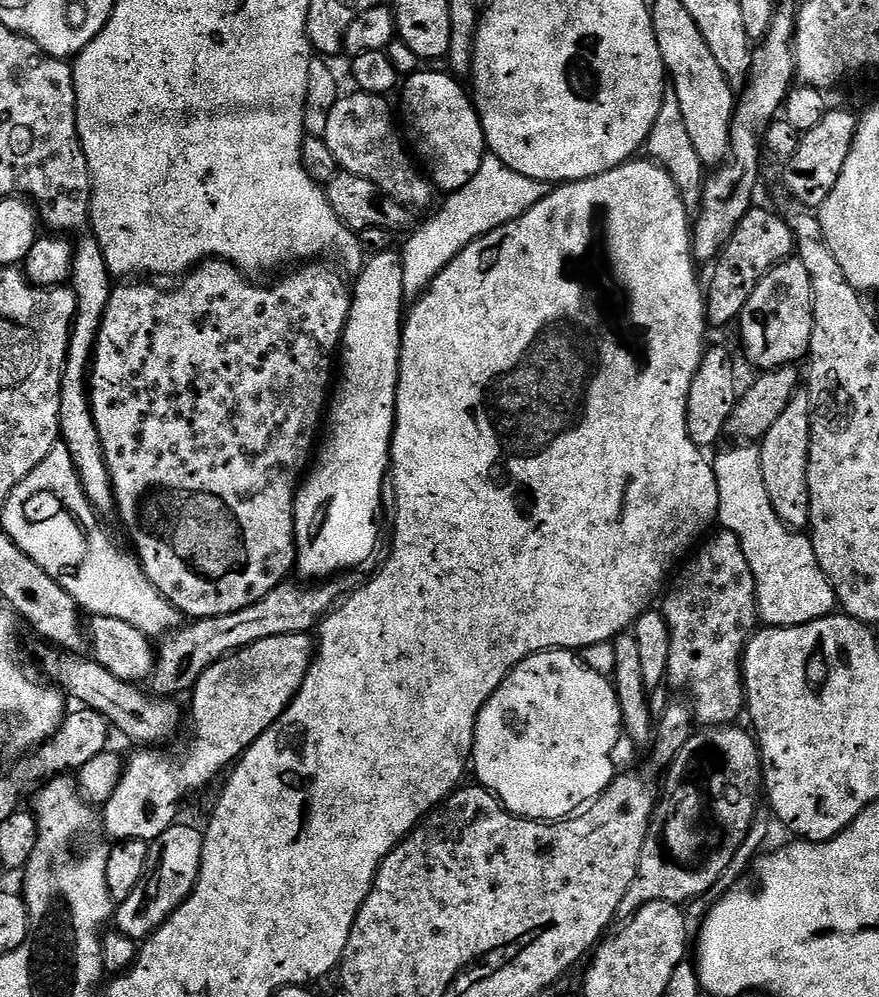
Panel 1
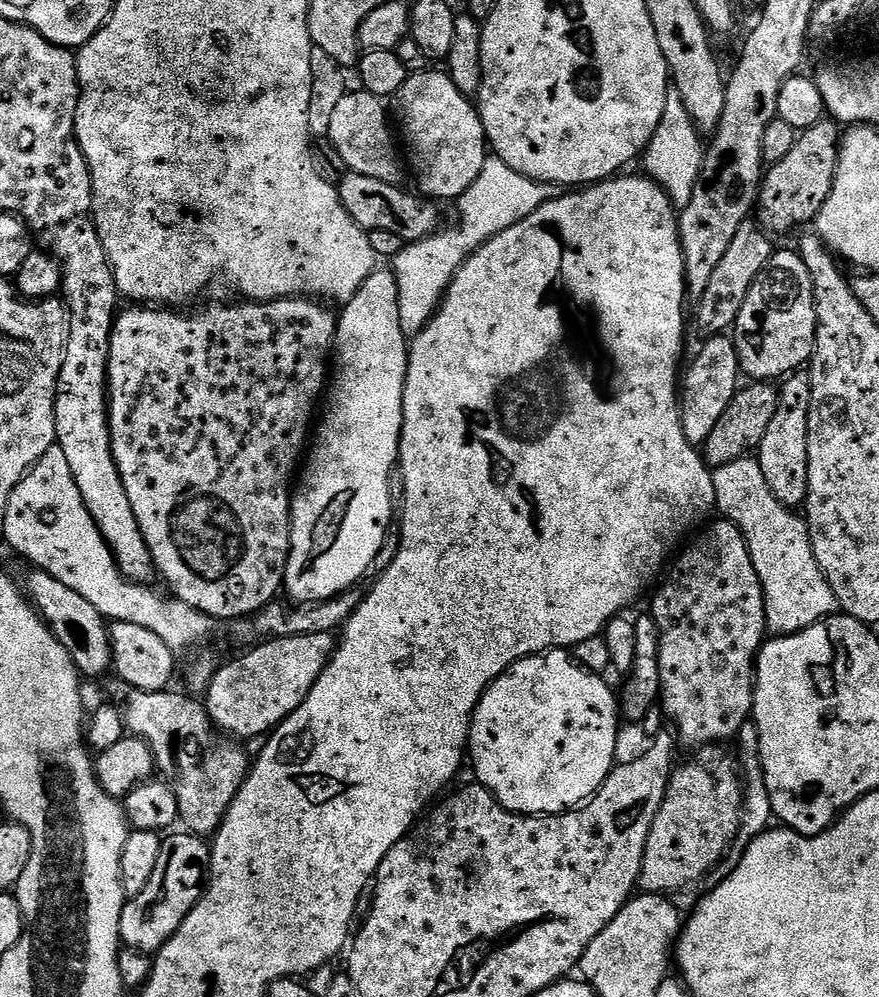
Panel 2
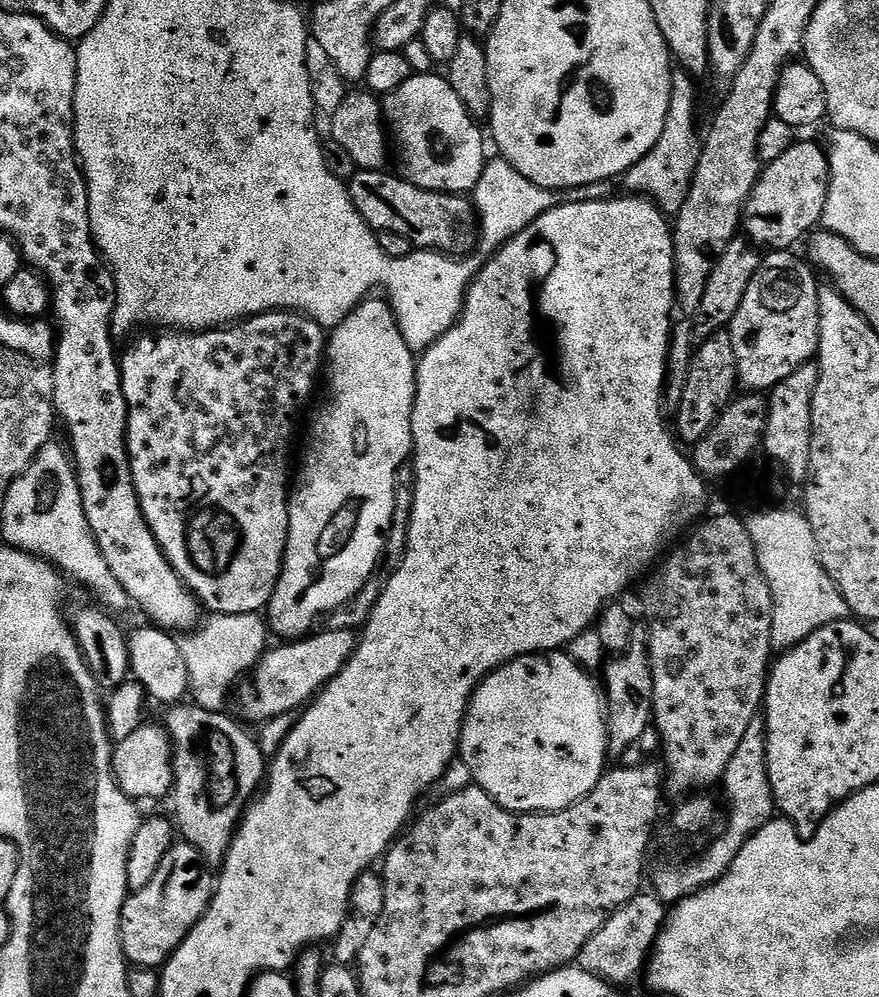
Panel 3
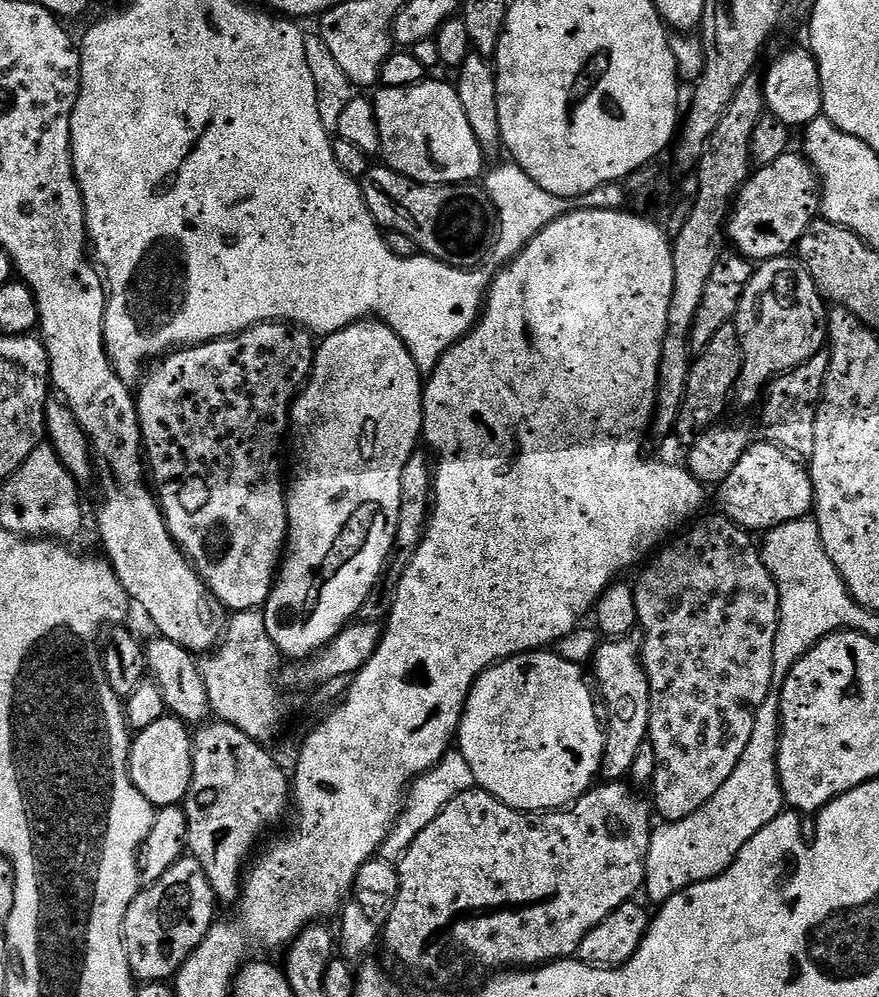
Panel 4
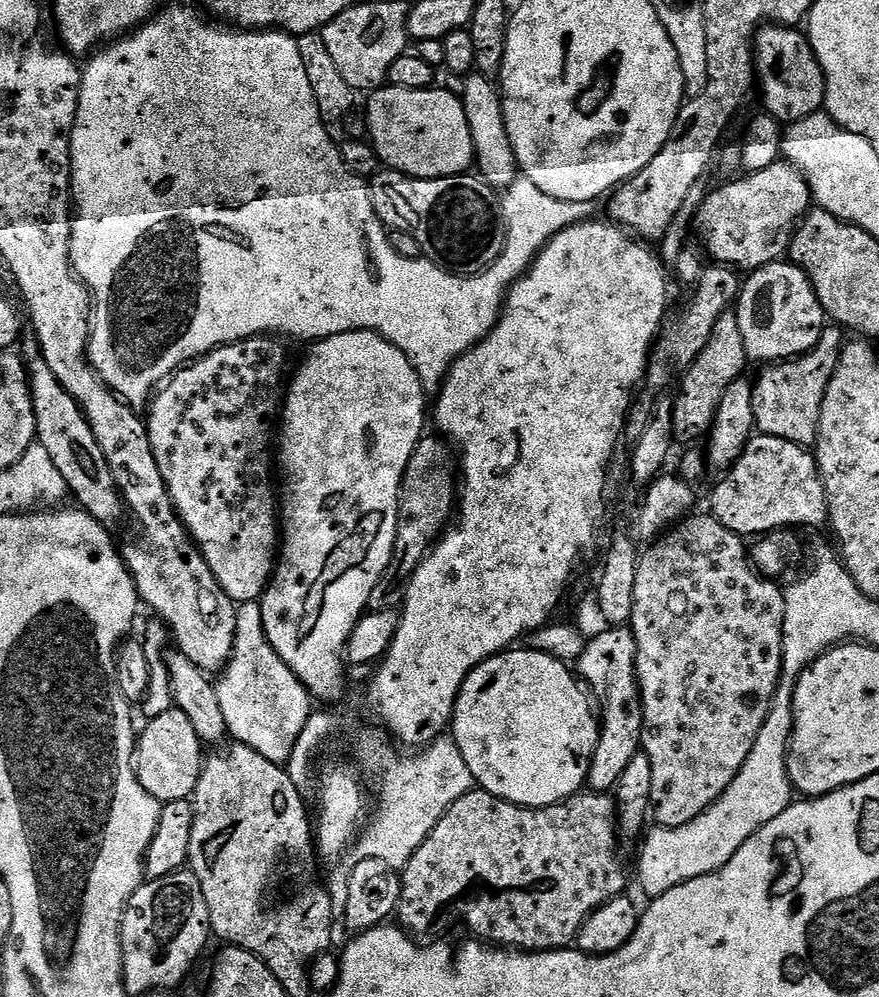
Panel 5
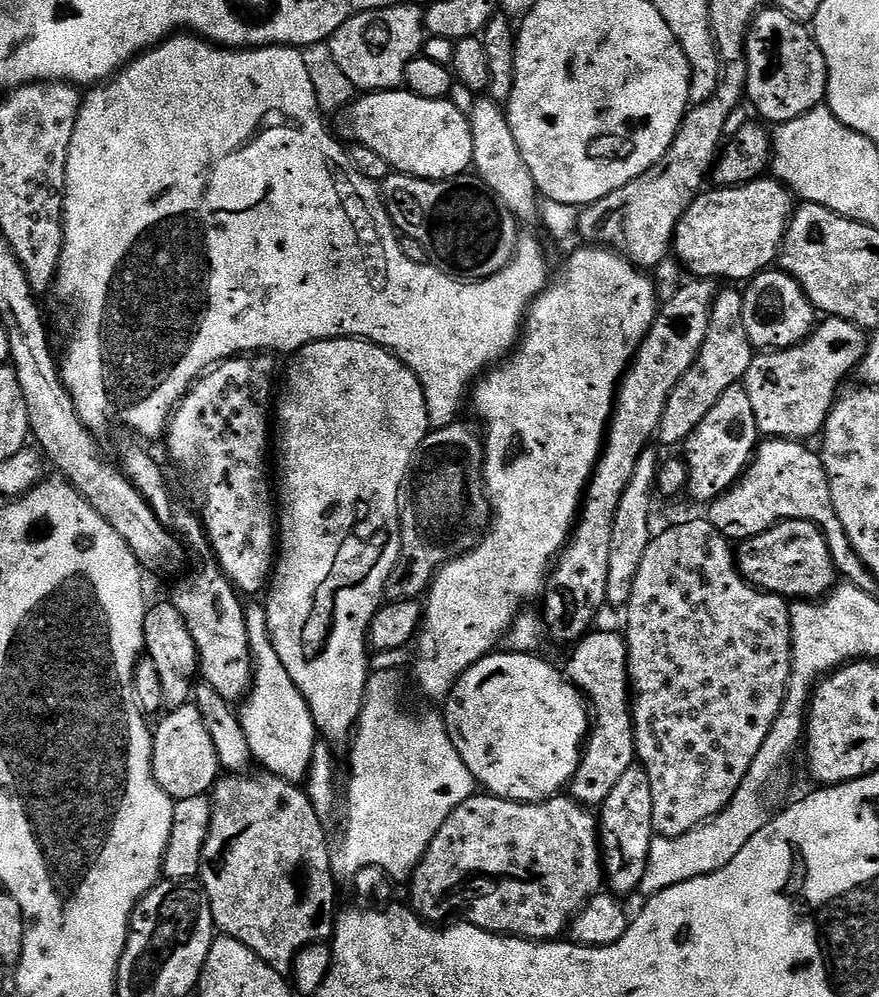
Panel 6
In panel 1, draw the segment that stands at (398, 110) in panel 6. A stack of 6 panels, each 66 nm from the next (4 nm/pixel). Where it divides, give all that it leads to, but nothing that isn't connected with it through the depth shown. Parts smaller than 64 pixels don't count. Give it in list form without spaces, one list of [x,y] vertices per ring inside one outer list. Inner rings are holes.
[[[423,69],[407,77],[400,95],[412,126],[417,133],[418,150],[426,162],[433,185],[446,194],[451,194],[466,186],[481,168],[487,155],[485,134],[475,103],[467,89],[462,88],[451,73],[432,72]]]

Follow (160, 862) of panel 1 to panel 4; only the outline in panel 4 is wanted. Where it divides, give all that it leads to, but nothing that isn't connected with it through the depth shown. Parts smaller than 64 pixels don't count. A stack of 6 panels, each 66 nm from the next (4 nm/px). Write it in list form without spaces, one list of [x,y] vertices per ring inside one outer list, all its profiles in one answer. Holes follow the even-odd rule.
[[[190,854],[181,856],[158,882],[141,887],[140,893],[130,902],[124,919],[124,945],[130,970],[137,981],[171,981],[186,958],[206,938],[217,919],[218,901],[202,862]]]

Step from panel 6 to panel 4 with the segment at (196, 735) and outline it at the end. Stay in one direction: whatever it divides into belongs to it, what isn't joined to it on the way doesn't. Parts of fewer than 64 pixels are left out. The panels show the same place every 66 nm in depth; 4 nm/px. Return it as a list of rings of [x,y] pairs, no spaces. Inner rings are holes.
[[[171,714],[158,718],[154,726],[146,726],[146,730],[133,735],[132,749],[128,752],[128,773],[153,808],[183,805],[192,781],[192,738],[189,725]]]

